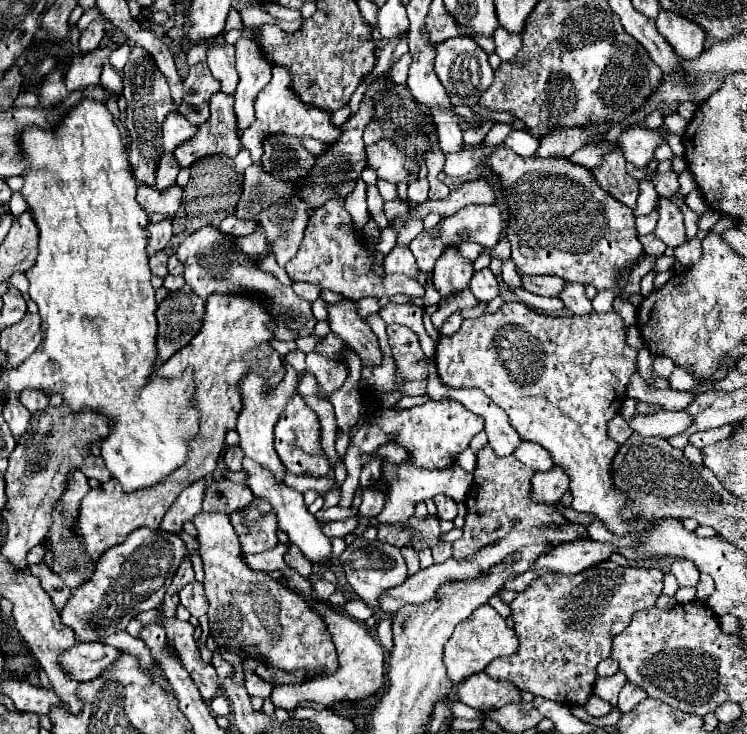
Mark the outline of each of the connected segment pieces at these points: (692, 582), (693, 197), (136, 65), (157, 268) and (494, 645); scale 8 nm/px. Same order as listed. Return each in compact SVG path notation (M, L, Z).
M676 560L672 566L670 566L670 572L676 576L678 584L680 586L696 586L698 584L698 570L692 562L688 560Z
M694 188L688 196L686 196L686 206L692 210L692 212L696 212L696 214L702 214L702 212L706 212L706 202L702 200L704 196L700 194L700 190L698 188Z
M132 48L132 54L122 70L122 82L124 90L122 96L126 98L126 130L128 130L128 144L130 144L130 166L134 170L134 176L146 184L154 184L154 170L162 156L162 140L160 140L160 128L168 112L174 110L174 102L170 96L168 82L164 80L162 72L156 68L154 60L148 52L142 48Z
M164 250L160 252L154 252L152 256L148 256L148 264L152 268L152 274L154 276L160 276L164 278L168 274L168 268L166 268L166 262L168 262L168 254Z
M484 604L476 608L476 612L468 620L460 622L454 628L450 640L444 646L444 664L446 664L450 680L460 682L466 676L484 670L490 660L514 654L516 648L518 648L516 632L506 624L506 620L490 604Z

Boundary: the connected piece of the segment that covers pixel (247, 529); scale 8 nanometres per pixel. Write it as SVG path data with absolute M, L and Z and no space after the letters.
M254 498L248 508L242 512L234 512L230 522L240 538L244 552L262 552L270 550L278 544L276 540L276 516L266 500Z

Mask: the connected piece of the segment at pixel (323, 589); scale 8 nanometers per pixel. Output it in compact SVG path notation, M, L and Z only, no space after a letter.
M320 578L320 580L314 582L314 594L316 594L320 600L324 600L324 602L328 600L330 594L334 594L334 590L336 590L336 586L330 584L330 582L324 580L324 578Z

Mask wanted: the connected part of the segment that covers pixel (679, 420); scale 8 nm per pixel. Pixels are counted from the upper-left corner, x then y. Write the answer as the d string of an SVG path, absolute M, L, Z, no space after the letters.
M660 410L652 416L634 414L632 418L628 418L628 426L640 436L668 438L686 430L688 424L692 424L692 418L686 412L668 412L668 410Z

